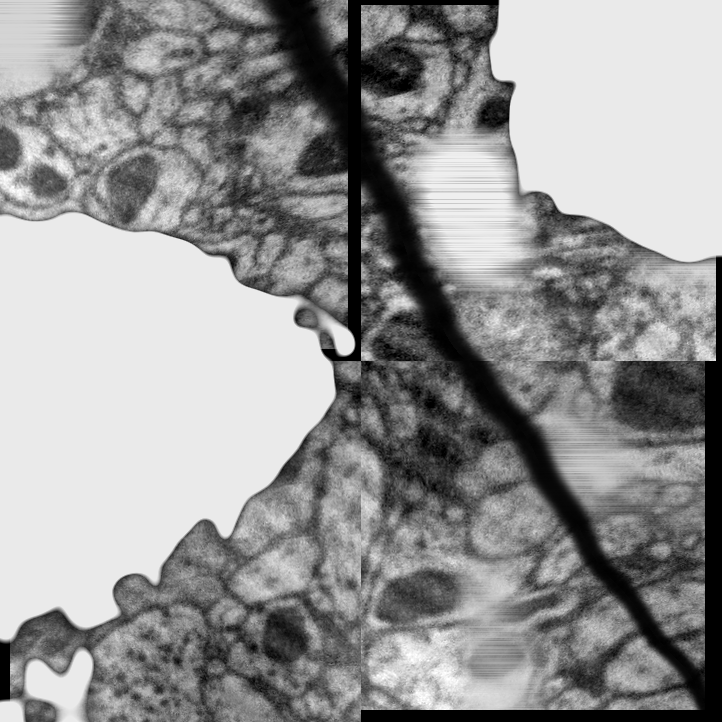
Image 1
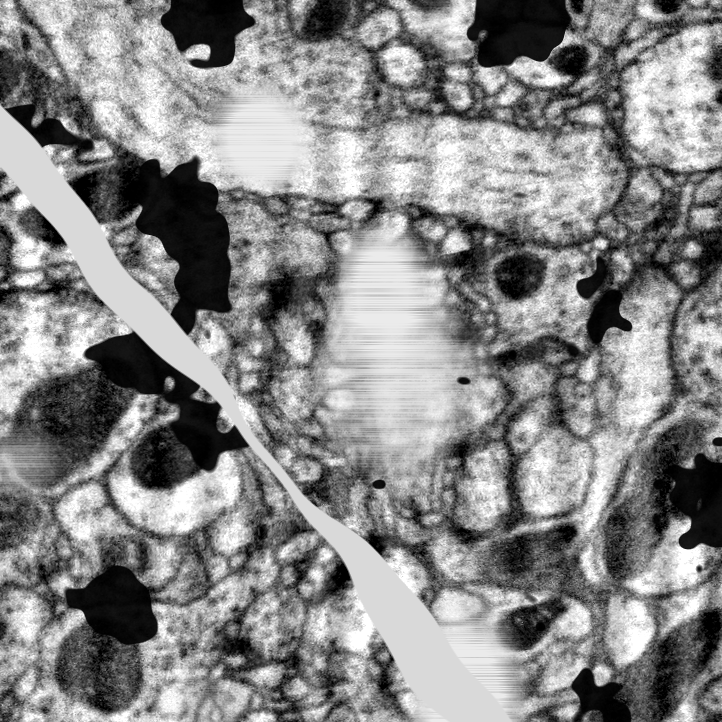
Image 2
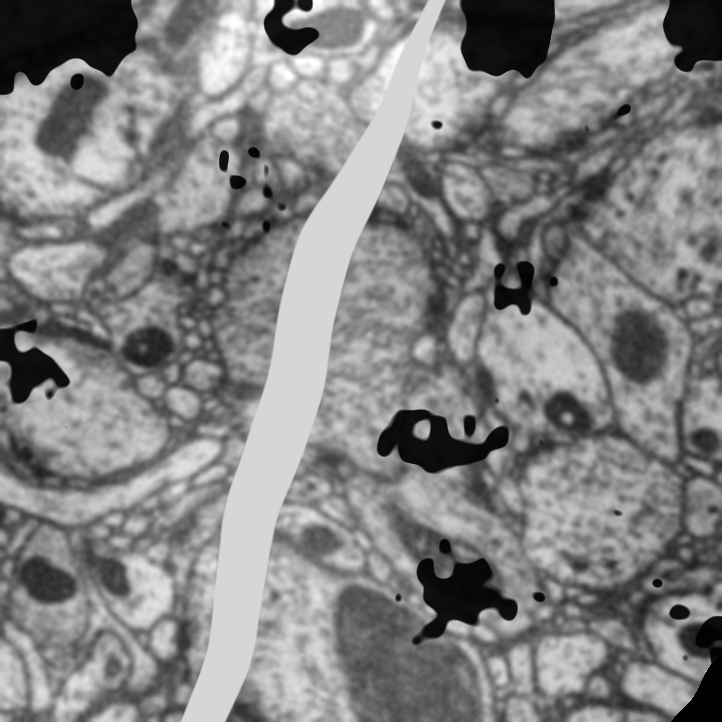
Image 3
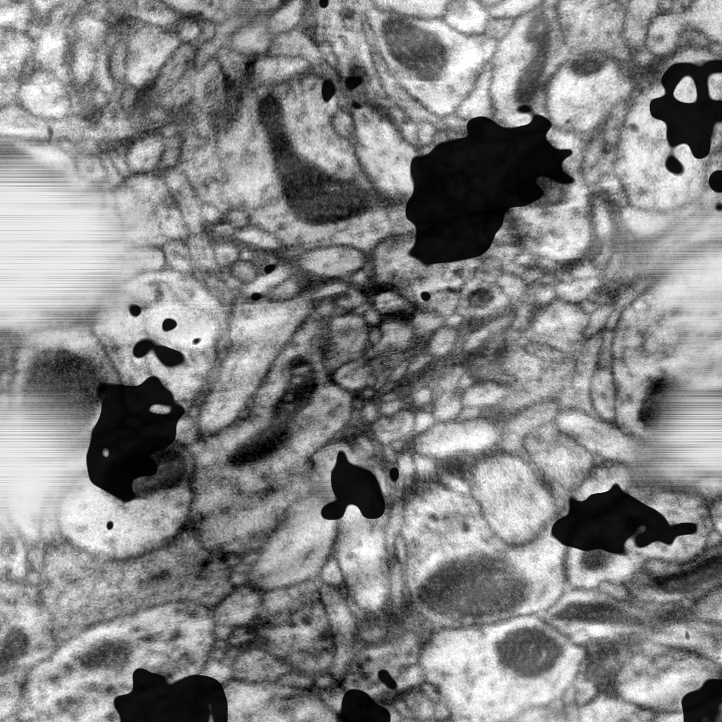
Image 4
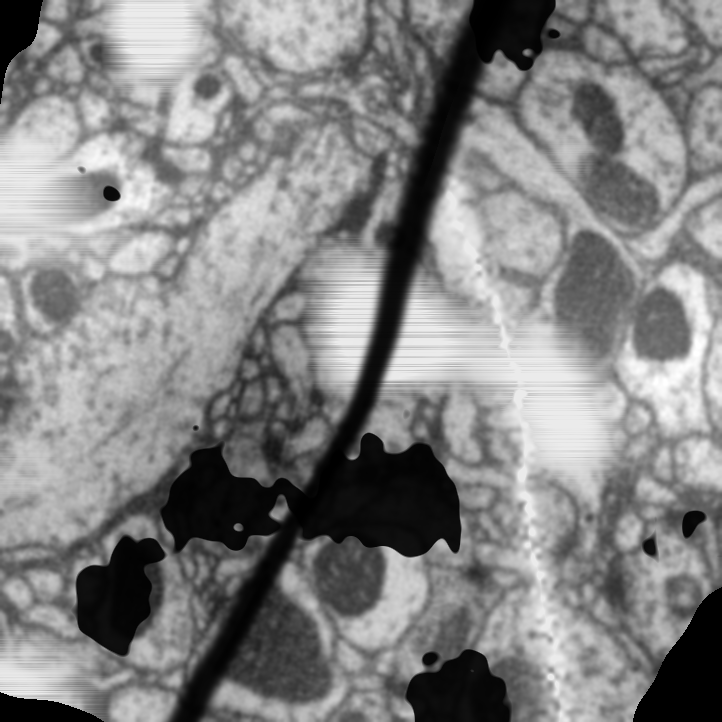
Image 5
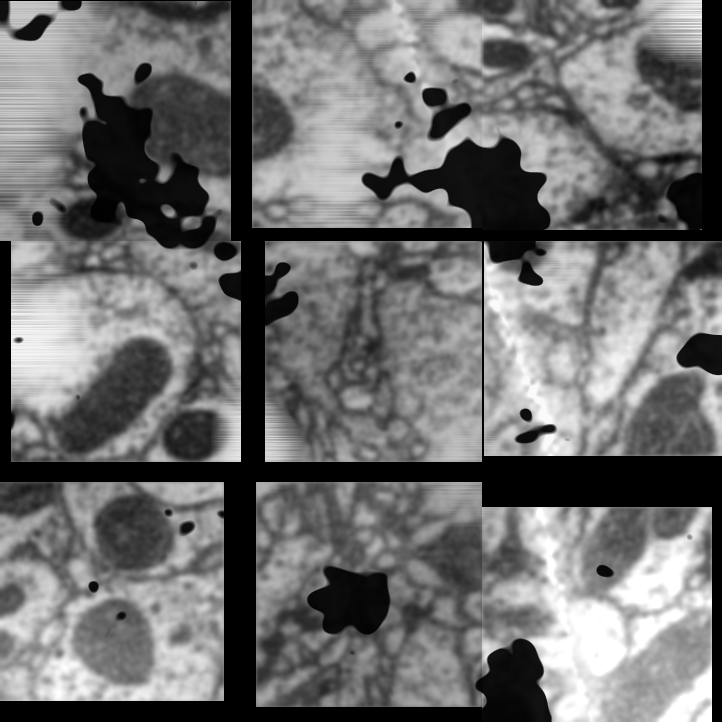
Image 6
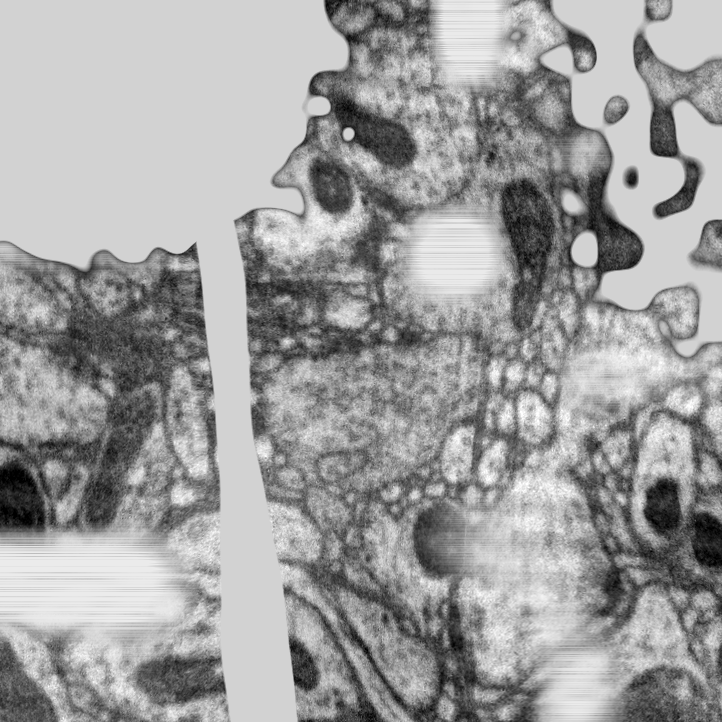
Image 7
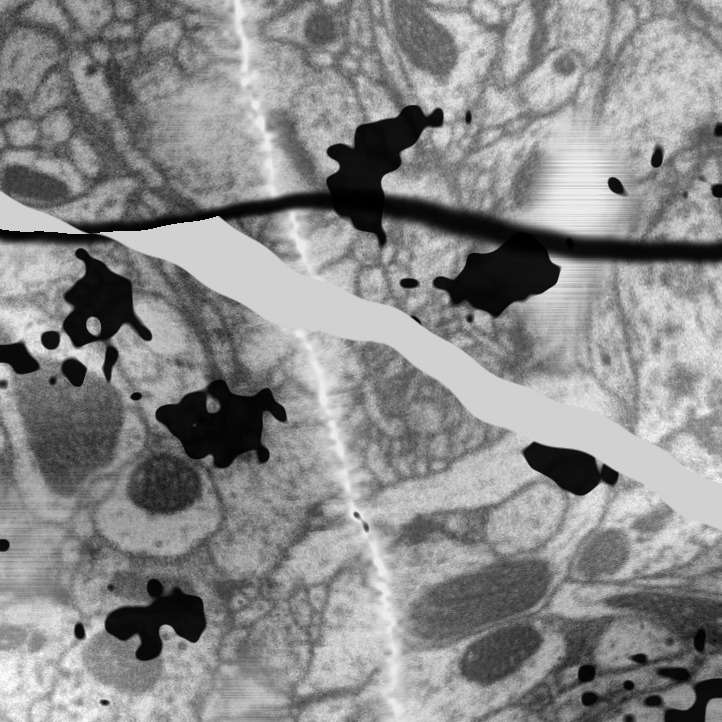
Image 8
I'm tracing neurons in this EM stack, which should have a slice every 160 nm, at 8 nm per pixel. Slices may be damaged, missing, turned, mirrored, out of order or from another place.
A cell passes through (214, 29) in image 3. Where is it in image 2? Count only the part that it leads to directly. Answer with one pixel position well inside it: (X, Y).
(631, 630)

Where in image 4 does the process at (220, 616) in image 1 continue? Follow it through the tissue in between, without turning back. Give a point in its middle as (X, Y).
(239, 609)

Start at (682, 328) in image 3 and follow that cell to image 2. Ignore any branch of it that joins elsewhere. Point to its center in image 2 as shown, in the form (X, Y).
(134, 563)

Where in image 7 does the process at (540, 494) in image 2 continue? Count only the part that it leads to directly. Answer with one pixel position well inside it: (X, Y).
(283, 531)

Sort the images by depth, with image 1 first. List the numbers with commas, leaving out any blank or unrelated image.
1, 4, 8, 5, 2, 6, 7, 3

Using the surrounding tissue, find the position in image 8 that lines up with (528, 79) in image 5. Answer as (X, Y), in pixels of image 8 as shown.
(681, 418)

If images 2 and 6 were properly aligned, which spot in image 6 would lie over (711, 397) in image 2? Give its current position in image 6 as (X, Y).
(692, 372)

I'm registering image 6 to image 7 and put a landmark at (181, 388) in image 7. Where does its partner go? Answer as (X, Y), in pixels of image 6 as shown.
(427, 514)

